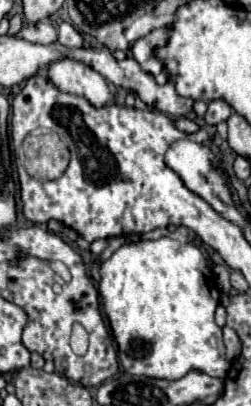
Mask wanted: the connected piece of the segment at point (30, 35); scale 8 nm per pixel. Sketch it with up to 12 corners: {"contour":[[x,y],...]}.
{"contour":[[50,20],[24,24],[18,36],[34,44],[58,40]]}

